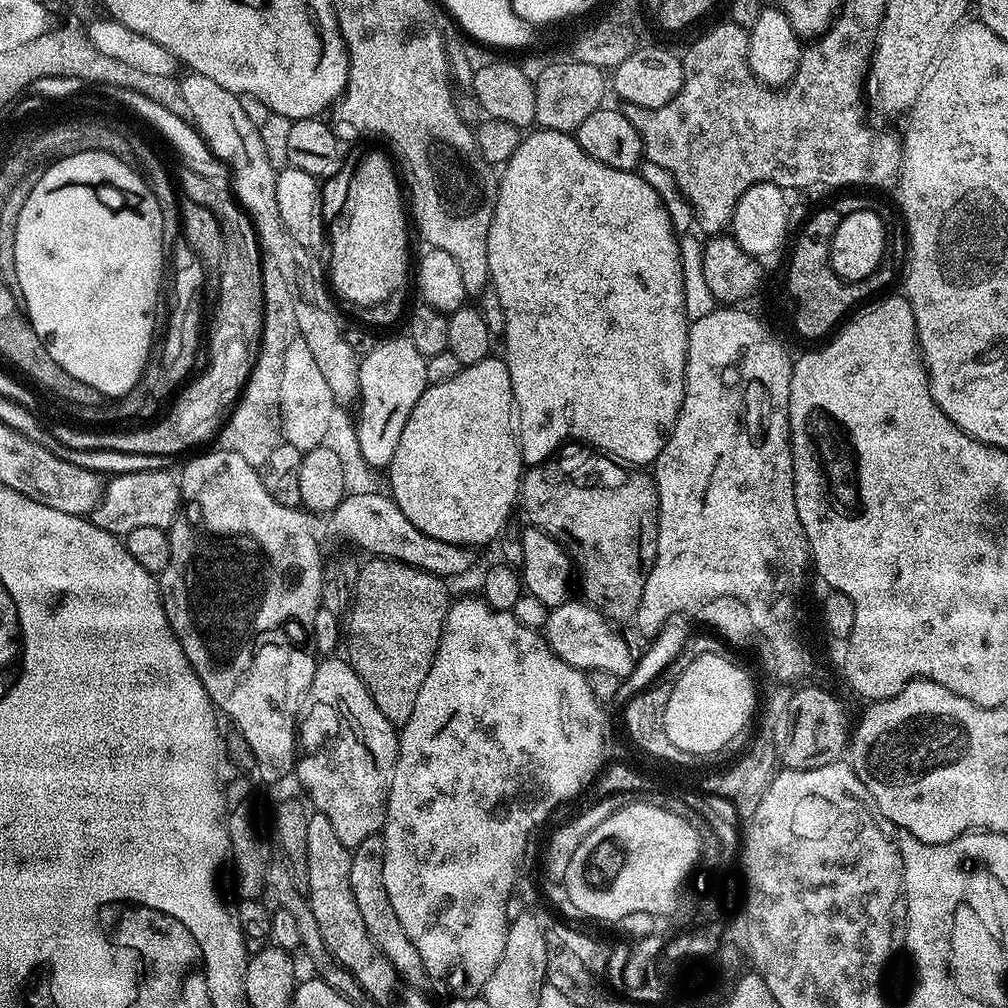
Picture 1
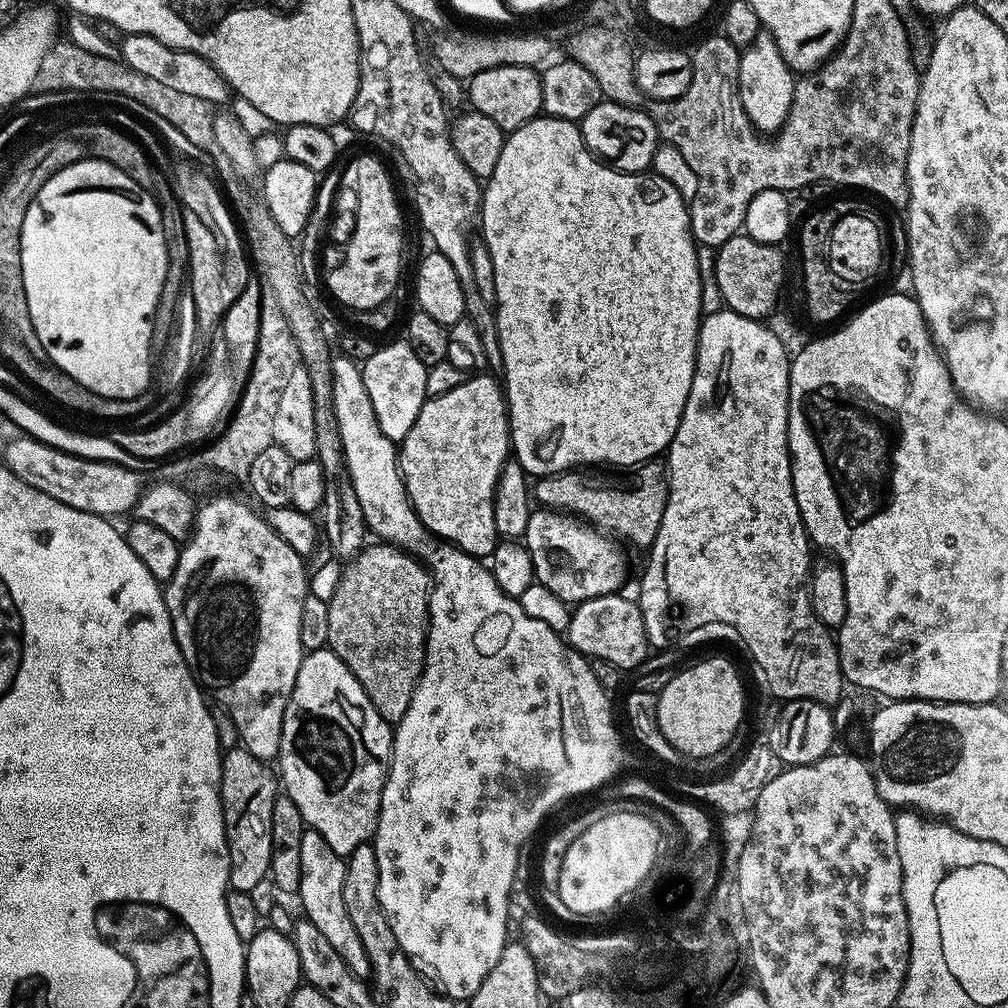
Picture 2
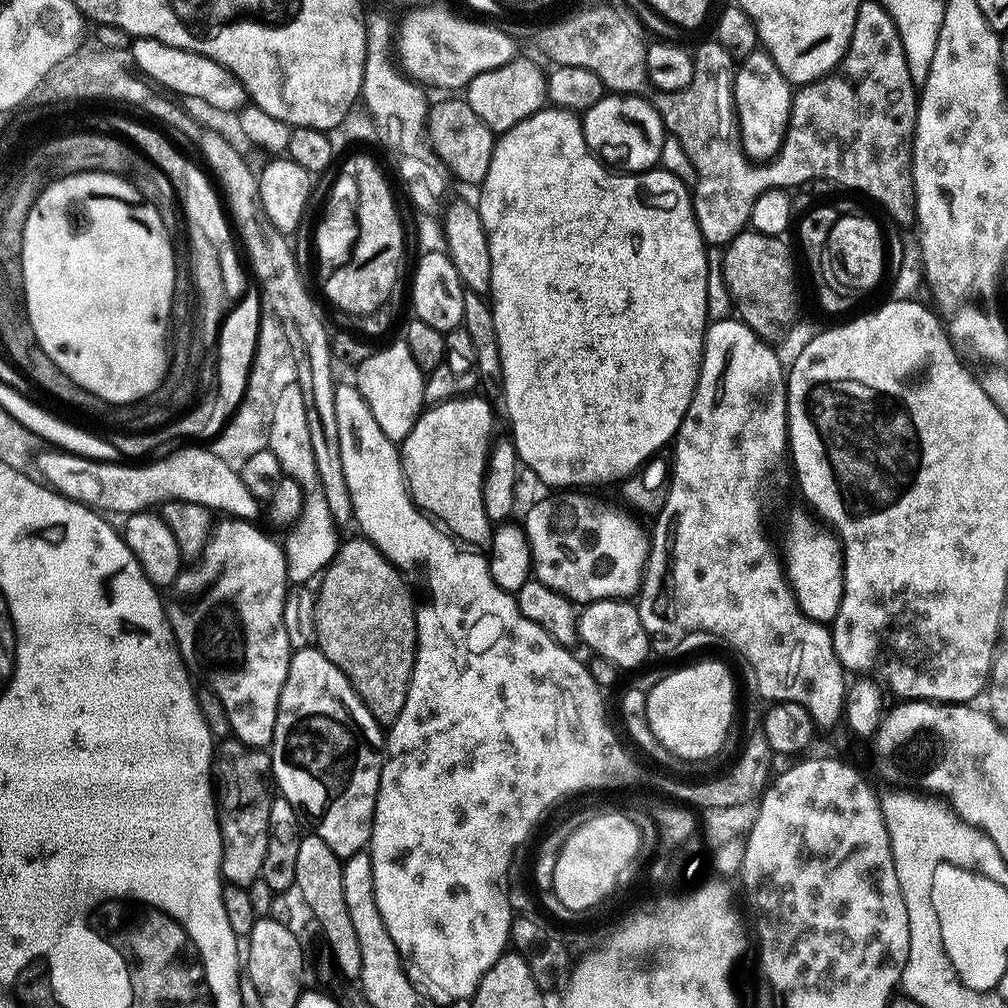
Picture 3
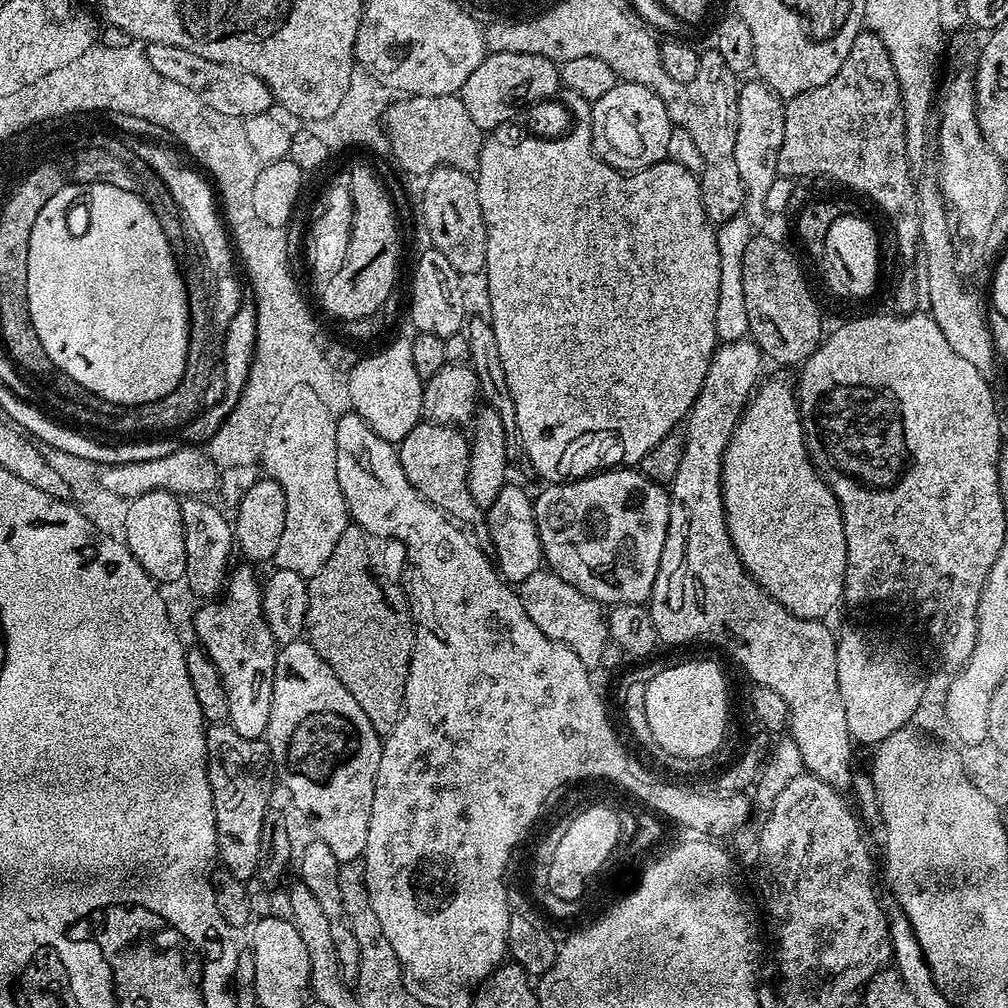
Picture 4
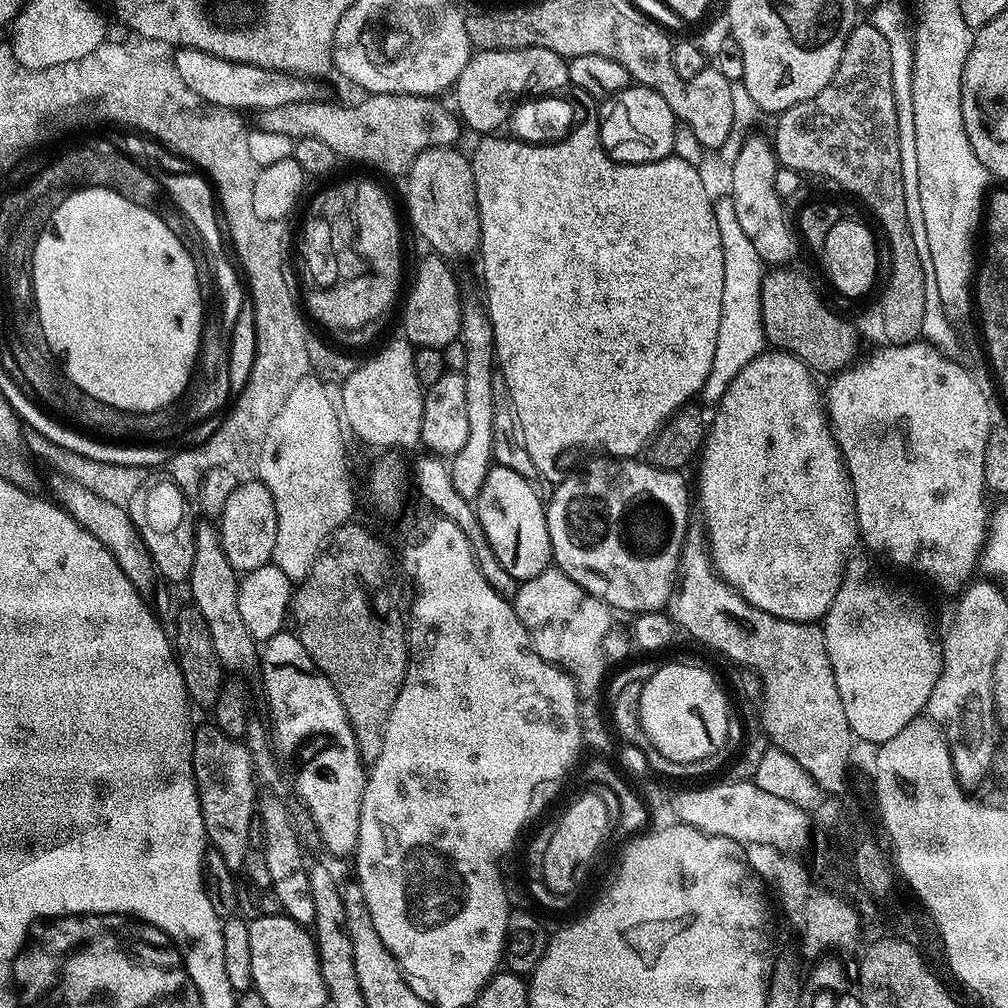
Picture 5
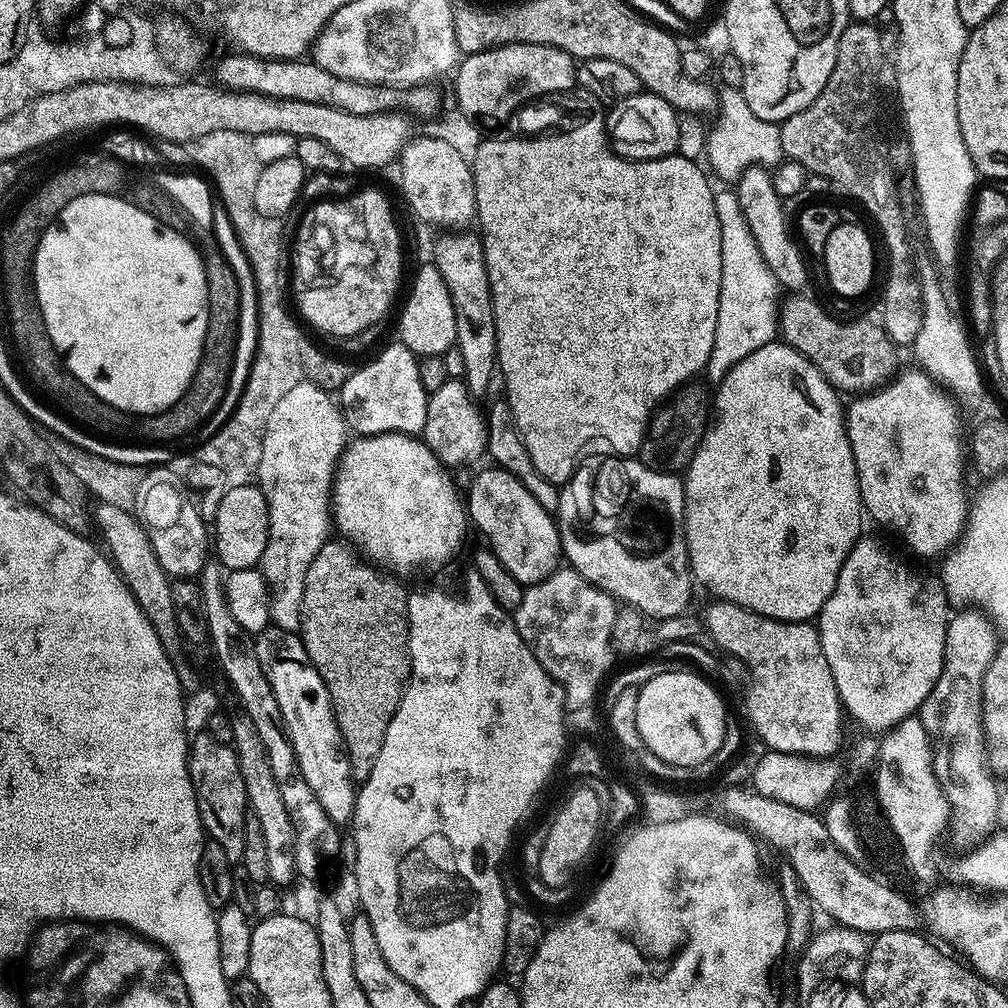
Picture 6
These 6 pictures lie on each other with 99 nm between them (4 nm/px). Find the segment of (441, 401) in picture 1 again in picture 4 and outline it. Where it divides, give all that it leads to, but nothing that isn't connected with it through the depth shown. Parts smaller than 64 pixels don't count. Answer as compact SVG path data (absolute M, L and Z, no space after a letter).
M418 423L398 445L400 461L402 470L406 470L406 478L410 478L410 486L414 486L416 493L423 500L429 500L445 516L467 526L476 543L484 546L489 543L488 521L482 509L474 506L474 498L470 498L470 490L466 486L470 440L465 433L463 436L460 432L463 431L456 426Z

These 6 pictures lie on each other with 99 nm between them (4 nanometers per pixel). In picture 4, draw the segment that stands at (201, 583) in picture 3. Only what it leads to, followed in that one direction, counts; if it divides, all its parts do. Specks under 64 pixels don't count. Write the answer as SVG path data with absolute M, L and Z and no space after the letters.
M248 568L231 569L219 598L201 603L195 610L196 639L199 647L219 670L228 699L227 723L242 738L259 740L267 733L272 693L270 676L276 665L278 643L263 616L261 581Z

